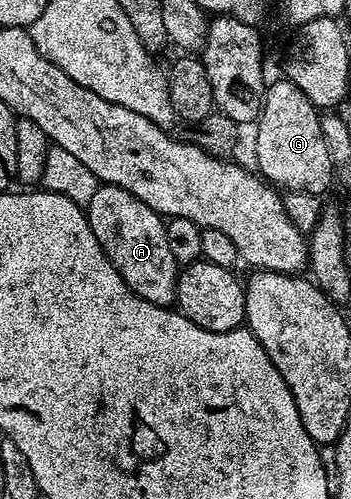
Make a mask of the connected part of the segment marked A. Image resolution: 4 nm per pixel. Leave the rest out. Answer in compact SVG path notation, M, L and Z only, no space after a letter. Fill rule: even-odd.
M101 184L91 197L87 207L89 225L99 238L103 254L119 270L119 278L127 282L134 296L143 298L160 308L170 307L177 298L177 277L179 265L171 258L171 249L167 246L165 220L147 202L127 194L114 184Z

